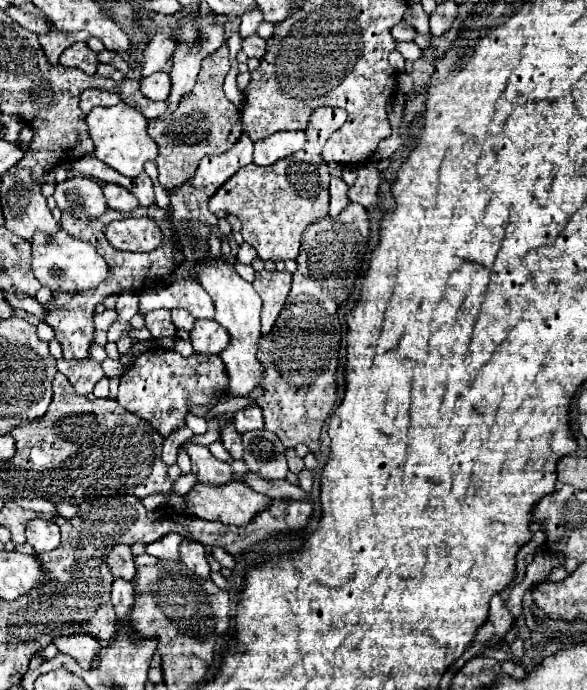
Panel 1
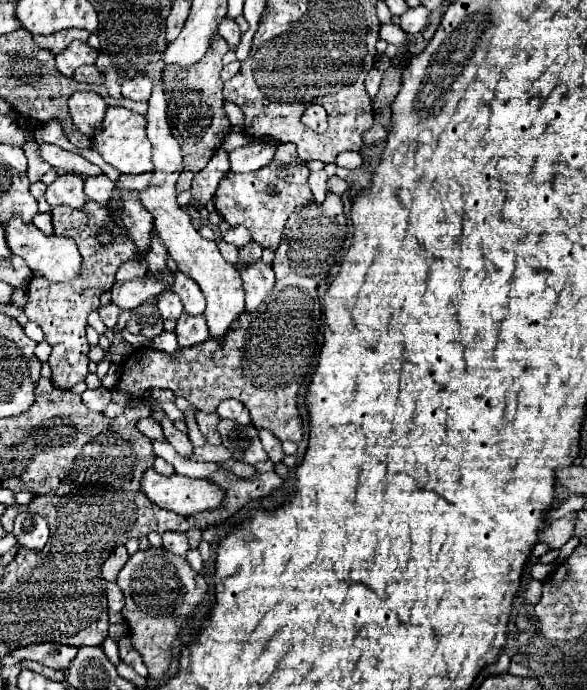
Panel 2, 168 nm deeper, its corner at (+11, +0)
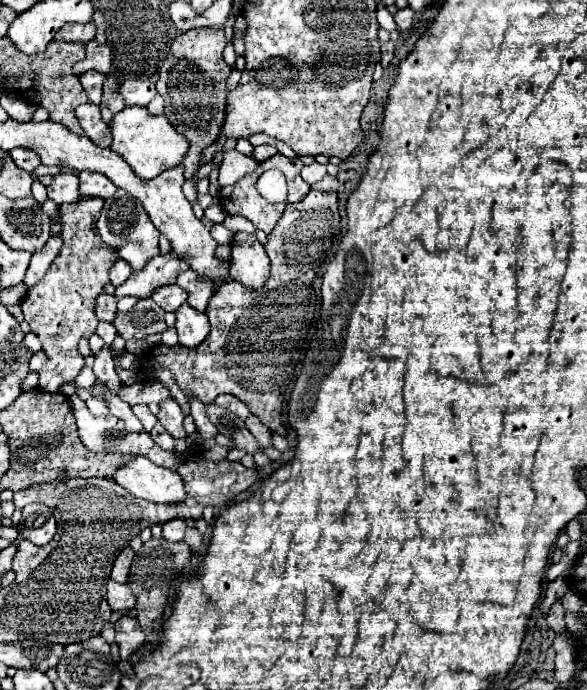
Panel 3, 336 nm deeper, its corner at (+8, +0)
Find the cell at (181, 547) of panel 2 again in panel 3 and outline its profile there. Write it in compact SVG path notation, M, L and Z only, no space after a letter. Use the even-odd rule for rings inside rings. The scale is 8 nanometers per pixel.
M174 518L174 520L168 520L168 524L162 524L162 536L170 542L180 542L184 538L184 532L186 532L186 522L182 518Z

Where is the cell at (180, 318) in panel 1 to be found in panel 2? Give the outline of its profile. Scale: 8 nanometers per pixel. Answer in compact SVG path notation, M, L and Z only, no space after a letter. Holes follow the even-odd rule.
M173 292L161 294L159 302L157 302L157 308L159 308L161 316L167 318L167 320L177 320L183 314L183 304L181 304L179 296L173 294Z

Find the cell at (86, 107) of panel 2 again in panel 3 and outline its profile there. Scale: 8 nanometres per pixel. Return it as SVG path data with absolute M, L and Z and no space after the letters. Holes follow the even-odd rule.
M80 104L76 108L76 118L84 130L84 134L100 148L108 148L112 144L112 132L108 124L100 116L100 108L96 104Z

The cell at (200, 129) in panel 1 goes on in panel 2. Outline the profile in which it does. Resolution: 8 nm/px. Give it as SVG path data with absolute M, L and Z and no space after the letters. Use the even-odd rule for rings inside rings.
M213 36L209 52L193 64L193 68L177 68L177 72L165 72L165 92L167 92L167 120L171 124L171 134L183 152L183 172L177 180L177 192L191 188L193 174L205 168L211 156L221 148L223 140L231 132L231 122L223 112L223 80L219 76L223 64L221 58L227 54L229 46L221 36Z

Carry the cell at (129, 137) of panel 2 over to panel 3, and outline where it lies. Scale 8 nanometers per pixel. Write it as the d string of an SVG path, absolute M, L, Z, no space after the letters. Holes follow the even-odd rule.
M126 106L122 112L118 112L112 120L112 150L118 152L130 168L140 176L140 178L154 178L160 172L180 166L184 162L184 156L188 152L188 138L184 138L164 114L154 116L150 114L144 106Z

